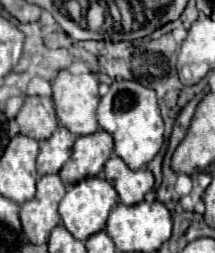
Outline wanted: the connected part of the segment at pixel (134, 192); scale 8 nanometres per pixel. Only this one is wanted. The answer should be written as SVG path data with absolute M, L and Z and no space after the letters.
M112 155L104 165L104 177L114 185L120 201L124 205L134 205L144 199L154 187L154 175L148 169L132 171L118 155Z

